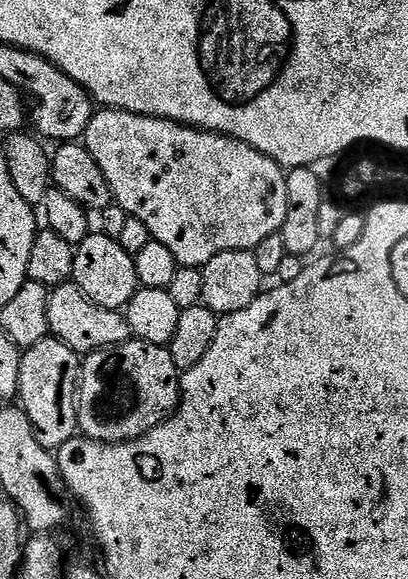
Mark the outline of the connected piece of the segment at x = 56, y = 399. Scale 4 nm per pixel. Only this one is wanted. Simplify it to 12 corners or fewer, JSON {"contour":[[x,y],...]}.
{"contour":[[50,337],[19,360],[18,402],[47,451],[79,431],[80,352]]}

